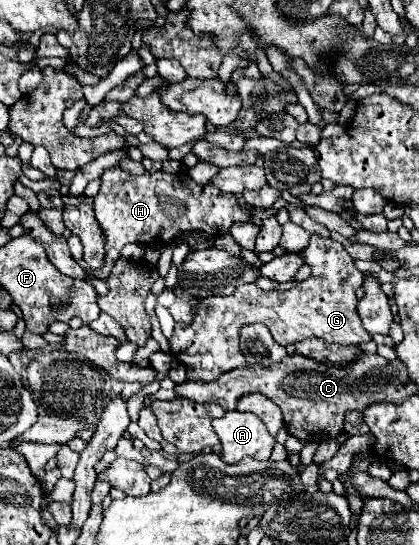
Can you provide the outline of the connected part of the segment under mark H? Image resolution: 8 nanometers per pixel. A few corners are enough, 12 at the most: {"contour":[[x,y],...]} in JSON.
{"contour":[[105,170],[93,210],[109,242],[159,246],[247,222],[187,174]]}

